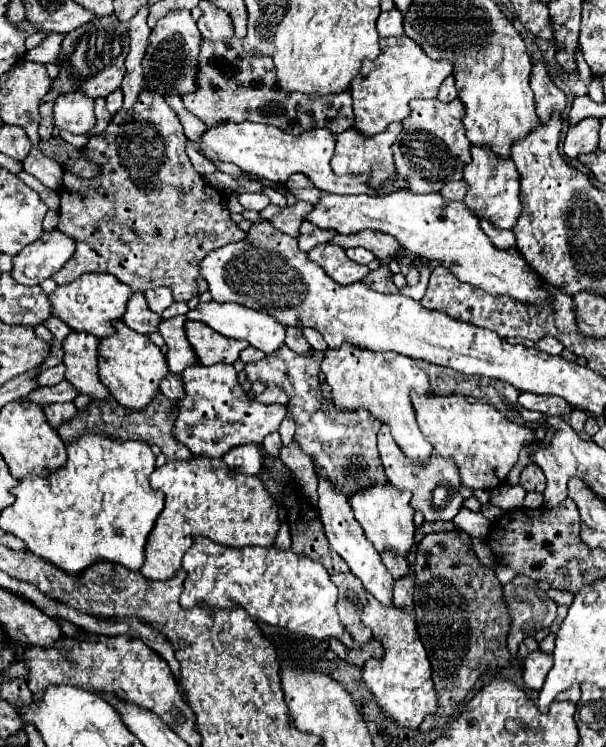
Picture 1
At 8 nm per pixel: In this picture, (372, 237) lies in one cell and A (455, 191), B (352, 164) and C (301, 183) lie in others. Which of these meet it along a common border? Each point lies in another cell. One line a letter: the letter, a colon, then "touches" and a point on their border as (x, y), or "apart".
A: apart
B: apart
C: apart

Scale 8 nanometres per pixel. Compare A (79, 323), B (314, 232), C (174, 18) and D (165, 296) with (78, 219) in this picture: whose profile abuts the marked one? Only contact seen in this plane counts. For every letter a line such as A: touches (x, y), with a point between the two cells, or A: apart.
A: touches (99, 272)
B: apart
C: touches (154, 91)
D: touches (163, 286)

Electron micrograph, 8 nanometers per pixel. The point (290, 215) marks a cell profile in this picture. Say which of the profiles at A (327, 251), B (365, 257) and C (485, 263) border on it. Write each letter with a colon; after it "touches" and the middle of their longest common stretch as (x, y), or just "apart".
A: apart
B: apart
C: touches (308, 212)

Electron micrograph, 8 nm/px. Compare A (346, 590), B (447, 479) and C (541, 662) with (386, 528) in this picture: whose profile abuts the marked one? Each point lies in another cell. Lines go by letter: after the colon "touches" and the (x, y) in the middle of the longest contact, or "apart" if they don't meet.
A: apart
B: touches (404, 490)
C: apart

